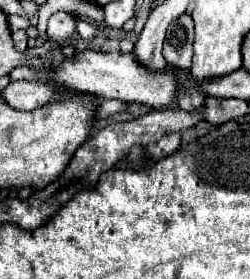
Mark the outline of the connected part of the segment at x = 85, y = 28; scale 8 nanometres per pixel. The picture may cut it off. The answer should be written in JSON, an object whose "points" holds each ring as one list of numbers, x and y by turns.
{"points":[[73,16,73,18,75,18,75,22,77,22,77,26,79,26,79,36,85,38,85,40,91,40,91,38,95,36,95,32,97,32,97,26,85,22,85,20,79,18,79,16]]}

